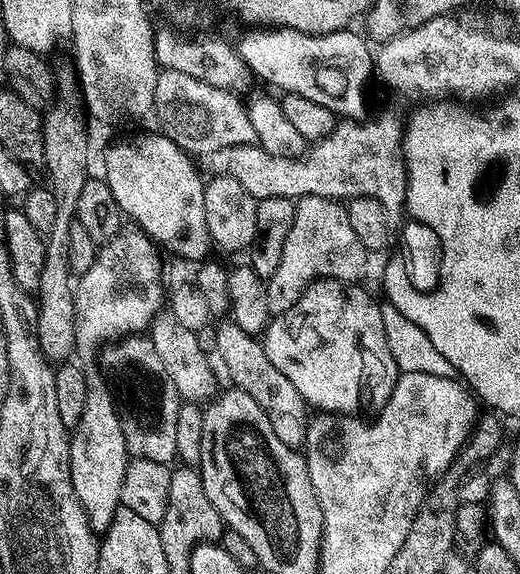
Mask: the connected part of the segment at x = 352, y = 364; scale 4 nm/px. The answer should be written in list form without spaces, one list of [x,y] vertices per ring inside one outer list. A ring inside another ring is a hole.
[[[345,280],[312,281],[304,290],[304,294],[300,294],[300,298],[292,306],[292,310],[284,310],[284,314],[273,317],[261,337],[261,342],[266,348],[268,358],[272,361],[272,366],[276,366],[276,370],[280,370],[280,374],[284,374],[284,378],[288,378],[288,382],[292,382],[292,386],[296,386],[296,390],[300,390],[307,405],[318,412],[336,412],[339,416],[366,414],[362,412],[377,413],[388,402],[400,375],[396,362],[392,358],[392,350],[388,350],[388,338],[384,334],[384,322],[379,301],[374,301],[364,289],[358,287],[362,286]]]

